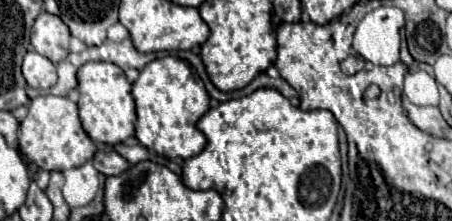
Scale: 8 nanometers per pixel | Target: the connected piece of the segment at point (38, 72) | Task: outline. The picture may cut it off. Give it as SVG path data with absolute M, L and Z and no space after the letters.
M27 51L25 57L23 57L23 77L27 81L29 87L33 89L49 89L57 83L57 71L55 71L55 65L39 55L37 51Z

